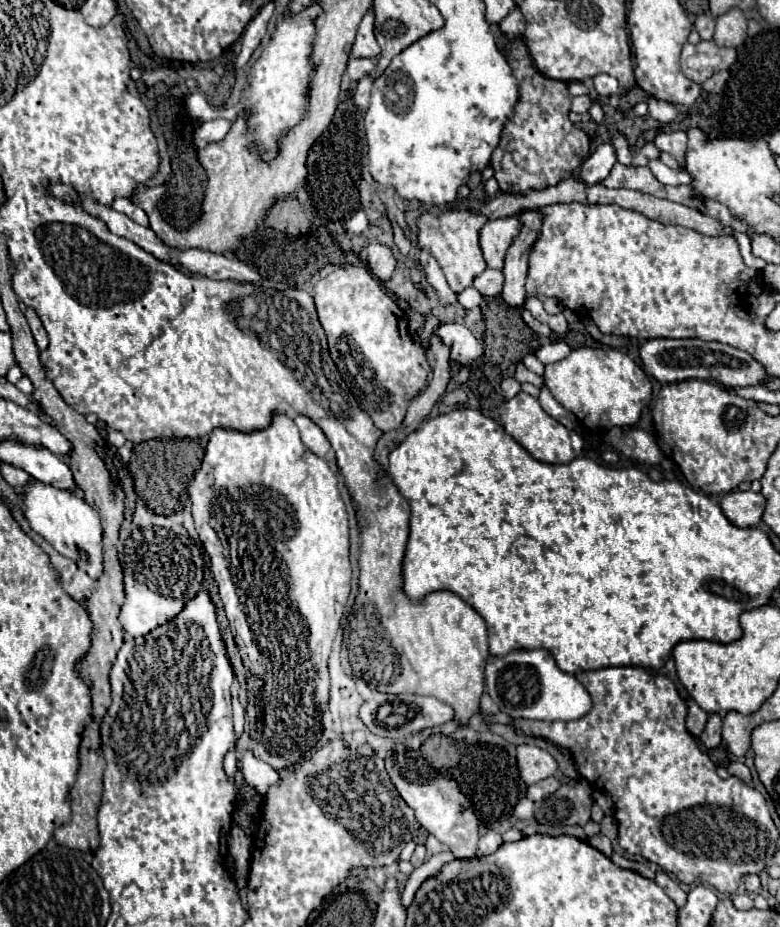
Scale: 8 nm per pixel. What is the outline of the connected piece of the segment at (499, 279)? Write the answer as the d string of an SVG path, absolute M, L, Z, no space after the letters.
M485 269L475 281L473 281L473 287L483 295L483 297L493 297L497 293L501 293L503 289L503 271L499 269Z

